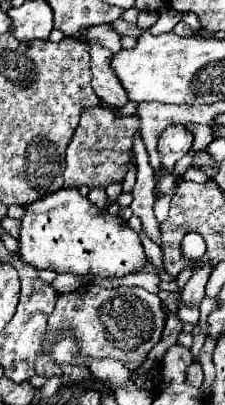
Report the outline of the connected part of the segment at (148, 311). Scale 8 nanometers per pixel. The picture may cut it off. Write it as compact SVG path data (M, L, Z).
M85 284L79 292L59 294L57 306L49 316L49 326L51 330L63 328L73 332L81 346L81 354L93 358L117 358L125 362L129 370L135 370L159 342L165 314L159 296L143 288L103 288L97 284Z

